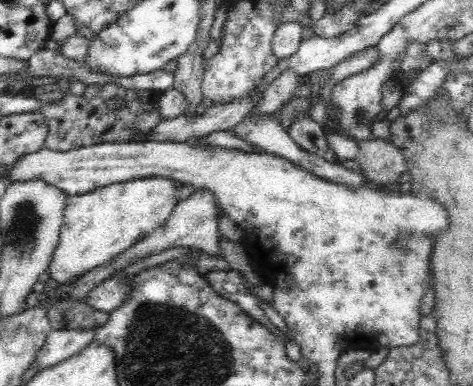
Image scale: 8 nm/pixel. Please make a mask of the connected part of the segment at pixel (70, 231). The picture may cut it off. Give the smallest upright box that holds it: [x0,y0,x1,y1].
[46,178,177,287]

